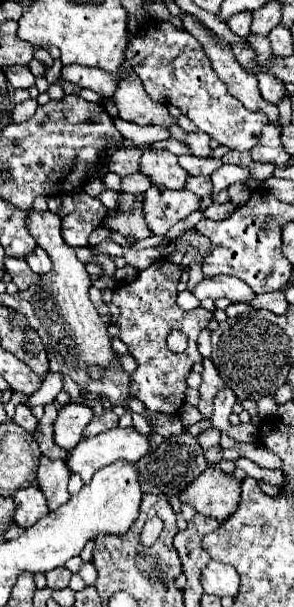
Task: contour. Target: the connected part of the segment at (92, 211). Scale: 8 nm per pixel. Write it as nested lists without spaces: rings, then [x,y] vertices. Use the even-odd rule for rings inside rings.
[[[85,191],[73,193],[75,211],[63,217],[61,221],[61,235],[67,245],[83,247],[93,229],[99,227],[99,219],[107,215],[107,209],[97,197],[89,197]]]

